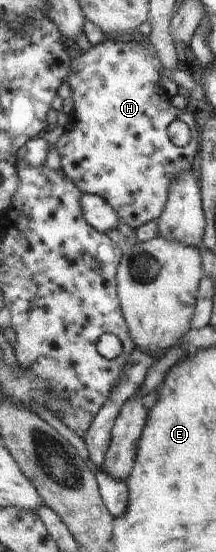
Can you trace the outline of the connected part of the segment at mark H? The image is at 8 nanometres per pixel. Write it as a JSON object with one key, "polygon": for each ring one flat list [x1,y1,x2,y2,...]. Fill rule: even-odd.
{"polygon":[[133,36,129,41,115,41,110,40,110,37,105,38,103,41,92,45,89,49,83,51,79,56,72,59,70,74,68,75,68,85,72,89,72,99,74,101,74,108,72,112,72,130,65,130,65,132,59,138,59,141,55,145,47,144,47,141,43,139,43,135,32,139,30,142,27,142,25,146,22,147,21,150,17,153,17,162,22,163,22,161,26,161,26,164,32,166,40,166,41,164,45,164,47,161,47,155,49,155,49,149,51,147,55,147,57,152,59,153,61,159,61,169,63,169,64,173,67,175,77,187,84,194,91,194,101,197,104,201,110,204,111,209,117,214,119,219,123,219,123,221,131,227,131,229,137,229,139,226,143,224,149,223,150,221,156,220,163,211,165,201,167,199,168,187,170,183,181,173,192,170,192,168,196,167,197,161,197,153,199,148,199,130,196,123,193,121,193,117,191,116,191,112,187,109,180,110,176,107,173,107,170,104,169,96,165,93,165,90,159,85,159,72,162,69,162,65,154,52,153,47,151,45,145,45,143,42,139,40,135,40],[173,119,181,119,183,123,188,125,190,131,190,140,187,145,180,148,177,147,171,142,169,142,169,138,165,134,165,128]]}

